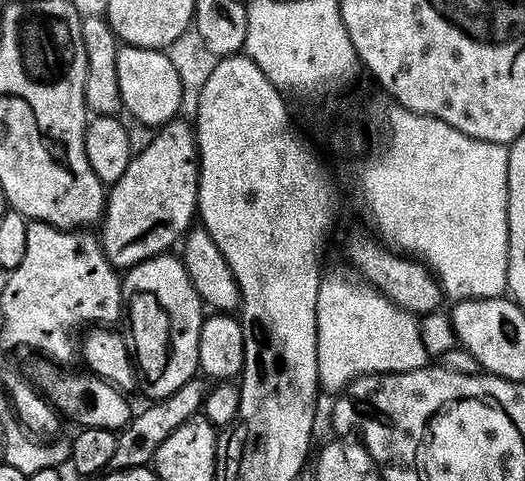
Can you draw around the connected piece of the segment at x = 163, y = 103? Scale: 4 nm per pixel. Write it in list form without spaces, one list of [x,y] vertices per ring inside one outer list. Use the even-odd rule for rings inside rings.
[[[123,45],[116,56],[116,80],[120,80],[120,96],[125,113],[130,113],[134,122],[161,128],[177,115],[174,114],[177,110],[183,109],[180,76],[177,75],[168,54],[162,50],[145,50],[143,46]]]

